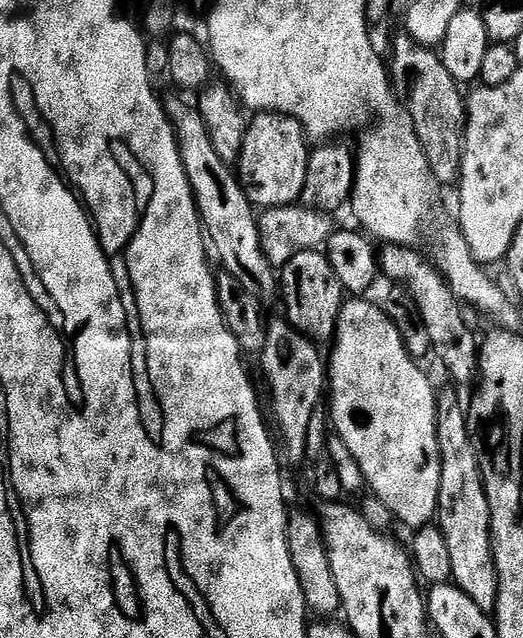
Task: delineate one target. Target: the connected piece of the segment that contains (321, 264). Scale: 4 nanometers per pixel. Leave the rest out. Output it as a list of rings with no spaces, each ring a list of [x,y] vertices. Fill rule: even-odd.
[[[324,250],[304,251],[303,253],[295,253],[295,257],[291,257],[291,261],[287,261],[287,265],[280,268],[279,271],[279,299],[285,302],[284,318],[299,333],[303,333],[308,339],[313,340],[318,345],[325,345],[336,336],[337,322],[339,321],[339,313],[341,306],[347,302],[347,293],[341,287],[339,277],[335,277],[335,269],[331,269],[331,261]]]

